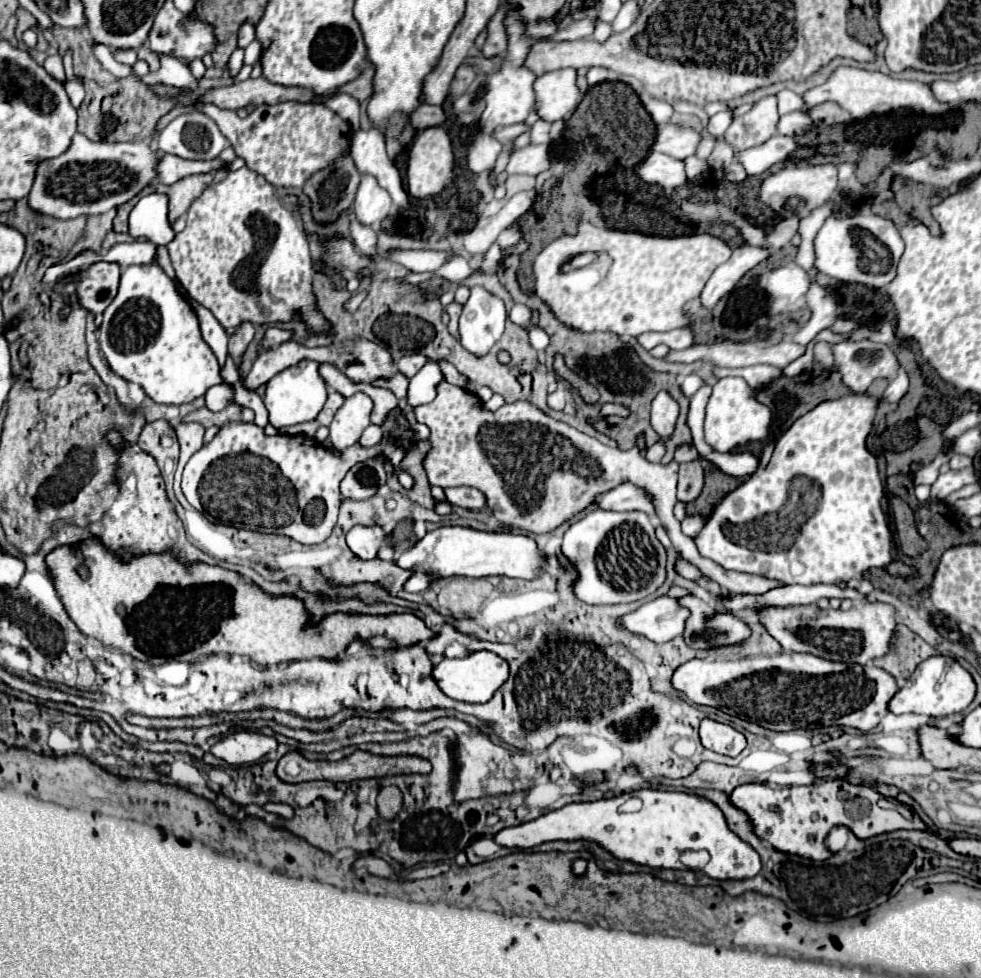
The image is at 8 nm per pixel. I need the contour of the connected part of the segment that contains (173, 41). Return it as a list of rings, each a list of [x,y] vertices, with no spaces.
[[[165,1],[165,5],[159,9],[159,13],[155,15],[153,27],[149,31],[149,37],[145,41],[145,45],[149,47],[151,53],[155,55],[167,55],[167,57],[175,57],[179,59],[183,65],[191,65],[195,59],[203,59],[205,55],[211,55],[217,47],[217,37],[215,37],[215,25],[203,21],[197,11],[189,11],[189,13],[181,13],[175,9],[173,1]]]

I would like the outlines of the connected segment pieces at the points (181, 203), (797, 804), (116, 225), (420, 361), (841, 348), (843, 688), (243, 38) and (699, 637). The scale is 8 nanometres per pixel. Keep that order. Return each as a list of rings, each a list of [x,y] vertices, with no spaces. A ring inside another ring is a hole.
[[[197,175],[197,177],[185,177],[185,181],[177,181],[177,185],[151,185],[149,191],[153,193],[165,193],[169,199],[169,207],[171,207],[171,217],[169,223],[175,223],[181,215],[187,213],[187,209],[191,207],[191,203],[205,191],[207,185],[211,185],[213,175]]]
[[[827,779],[825,783],[819,785],[789,789],[771,789],[765,783],[747,783],[739,785],[731,793],[731,801],[733,805],[749,813],[749,819],[753,821],[757,835],[769,841],[775,849],[781,849],[785,853],[797,853],[801,857],[809,857],[815,861],[825,861],[833,855],[825,845],[831,827],[849,823],[845,813],[845,799],[841,795],[843,795],[841,779]]]
[[[133,199],[125,205],[121,205],[121,209],[117,209],[117,217],[113,221],[113,231],[117,231],[117,233],[127,233],[129,231],[129,213],[131,213],[135,203],[137,203],[137,199]]]
[[[413,353],[413,355],[405,355],[401,357],[401,361],[397,363],[397,369],[407,375],[407,377],[413,377],[425,363],[429,361],[429,357],[421,355],[421,353]]]
[[[873,341],[835,343],[833,355],[835,369],[841,373],[843,383],[855,393],[863,393],[879,377],[893,377],[899,365],[887,345]]]
[[[779,653],[773,657],[745,657],[735,661],[693,659],[673,673],[673,687],[677,691],[683,691],[687,699],[697,705],[719,707],[729,715],[757,723],[771,731],[815,729],[815,725],[845,725],[861,731],[871,731],[889,711],[889,701],[899,691],[895,677],[875,665],[835,663],[813,657],[809,653]]]
[[[245,23],[245,25],[239,29],[239,47],[245,49],[253,39],[255,39],[255,27],[249,25],[249,23]]]
[[[693,595],[679,601],[691,611],[691,617],[685,625],[685,641],[691,647],[711,649],[721,645],[735,645],[749,637],[749,629],[743,621],[727,613],[717,613],[717,607],[713,607],[711,603],[705,603]],[[705,615],[713,615],[713,619],[705,621]]]

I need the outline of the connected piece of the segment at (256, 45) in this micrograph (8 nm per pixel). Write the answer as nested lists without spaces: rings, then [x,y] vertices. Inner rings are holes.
[[[253,41],[253,43],[245,49],[245,65],[253,65],[259,57],[261,57],[261,43],[259,43],[259,41]]]

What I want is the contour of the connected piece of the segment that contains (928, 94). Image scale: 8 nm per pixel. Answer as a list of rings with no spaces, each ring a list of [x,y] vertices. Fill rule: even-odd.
[[[839,67],[827,79],[825,85],[807,91],[803,95],[803,101],[807,105],[835,101],[843,109],[847,109],[851,113],[851,117],[855,117],[855,119],[865,119],[869,115],[885,115],[885,113],[893,113],[893,111],[901,111],[901,109],[905,109],[909,113],[923,113],[923,115],[943,115],[943,113],[951,111],[951,105],[937,101],[933,95],[933,89],[923,83],[901,81],[901,79],[893,79],[883,73],[855,69],[855,67]]]

